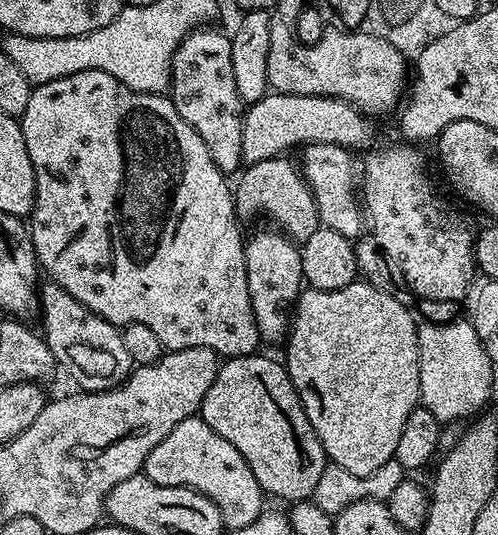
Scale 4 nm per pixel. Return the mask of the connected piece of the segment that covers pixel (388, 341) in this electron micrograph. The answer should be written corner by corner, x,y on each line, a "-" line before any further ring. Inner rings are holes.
354,281
351,285
334,291
302,290
301,294
297,296
287,342
284,344
284,347
286,346
285,356
283,356
285,370
289,372
291,381
295,385
297,396
300,397
303,409
307,413
307,421
311,421
311,429
315,429
315,433
323,445
326,460
332,466
347,469
347,473
355,473
355,477
367,477
394,462
395,445
399,445
399,436
403,433
403,424
407,421
407,417
411,417
411,413
421,402
421,382
419,381
421,350
419,349
419,337
417,336
419,323
418,320
413,320
412,313
395,296
388,295
385,291
388,290
381,287
372,287
364,281

